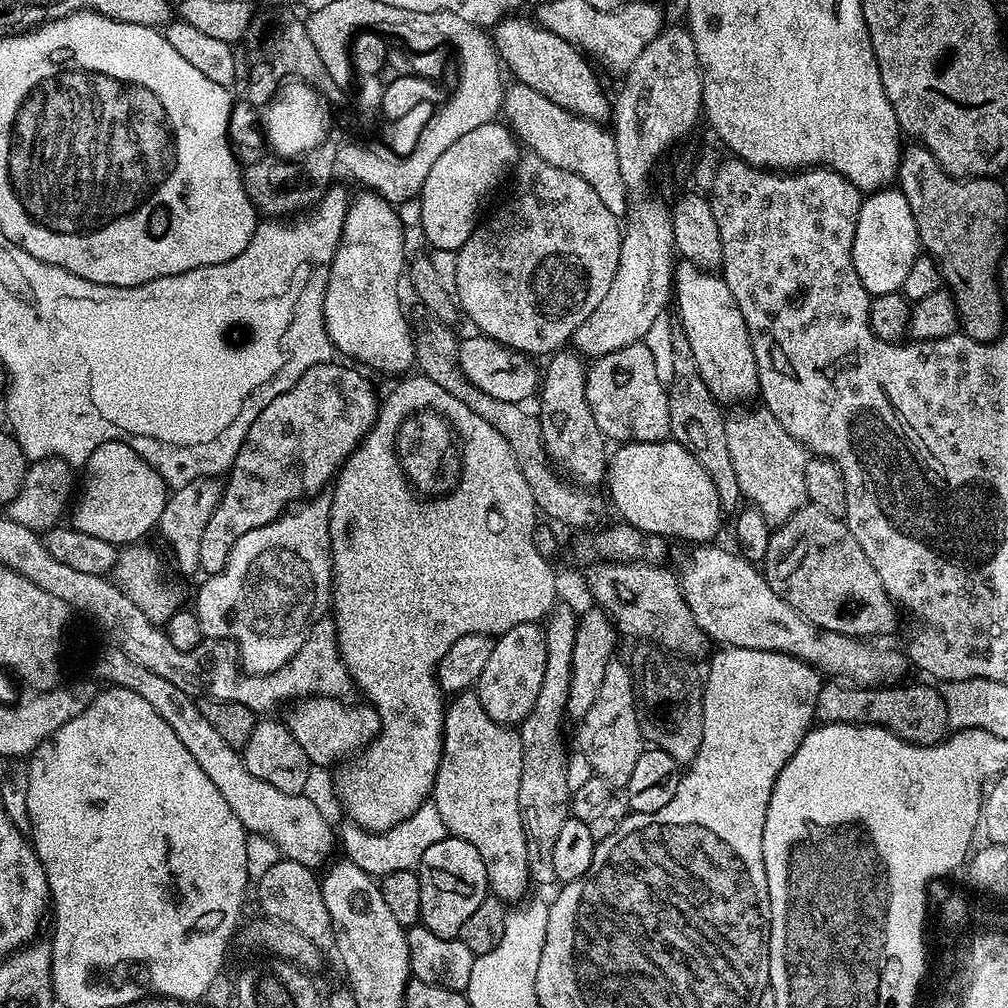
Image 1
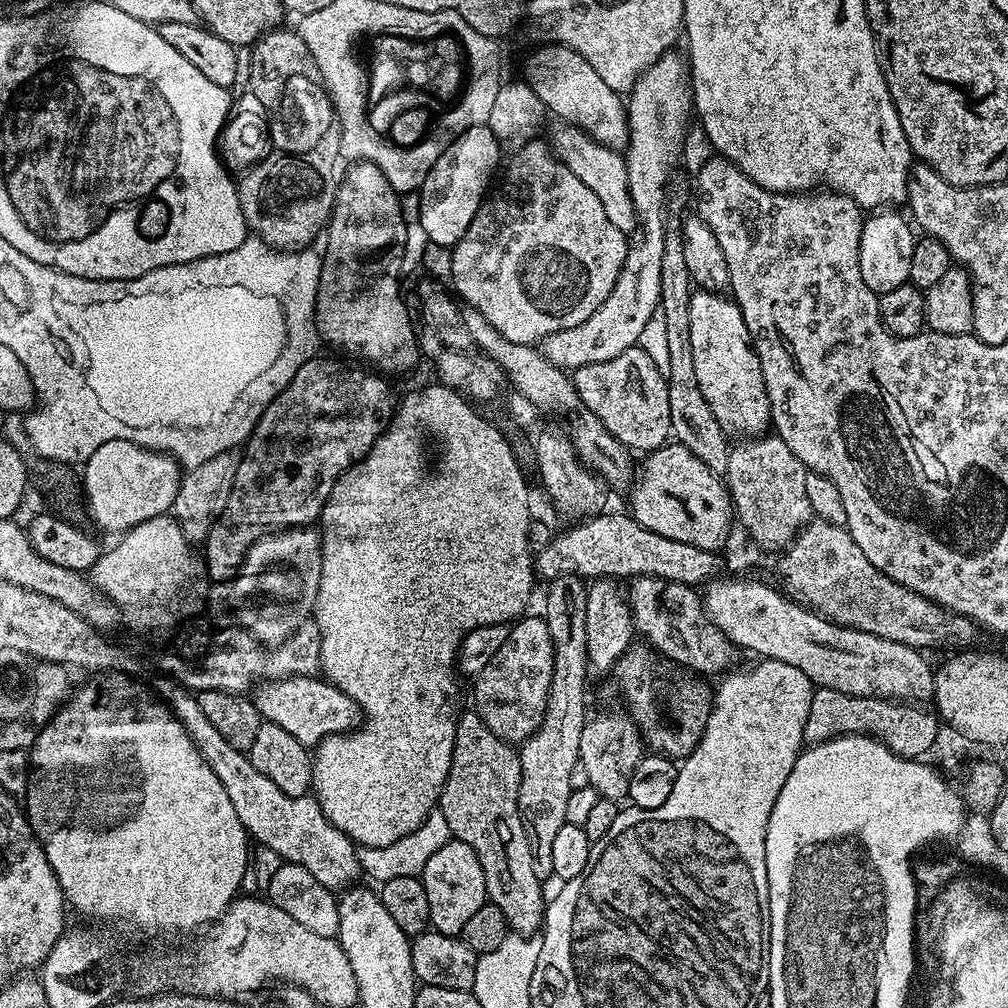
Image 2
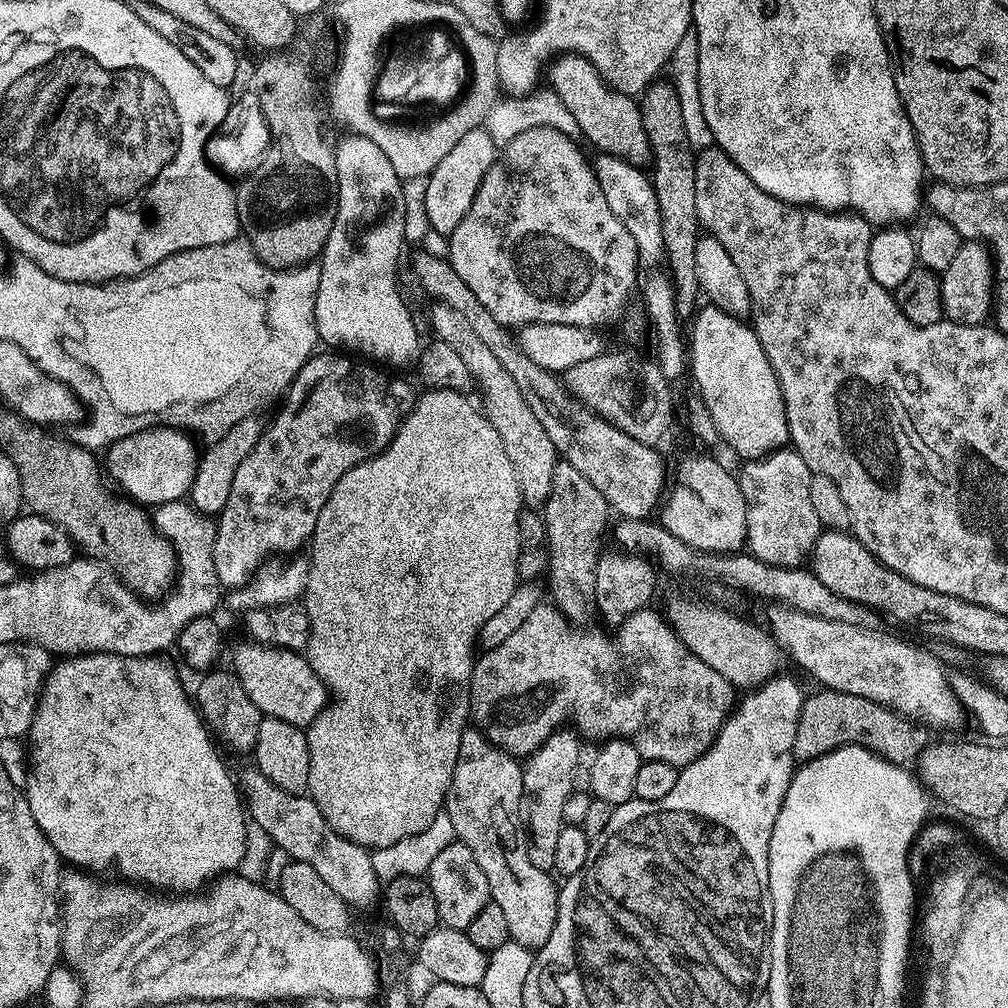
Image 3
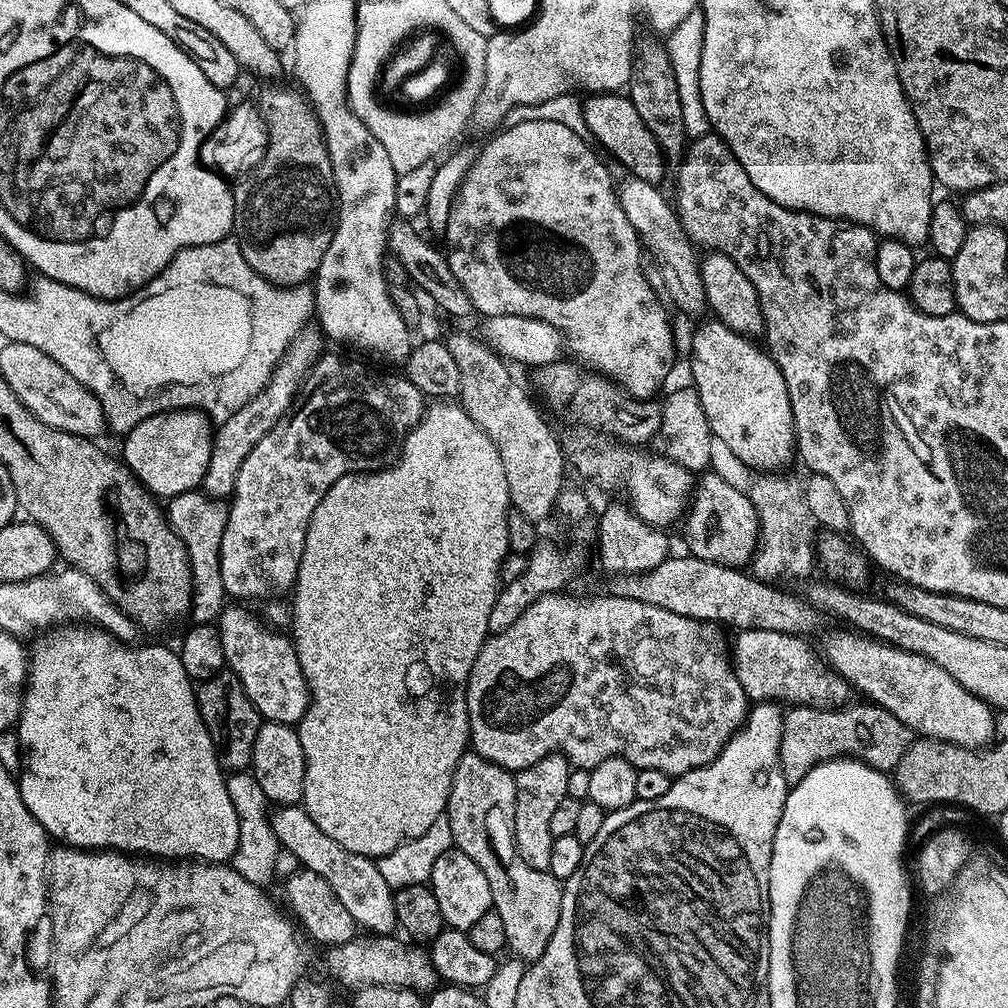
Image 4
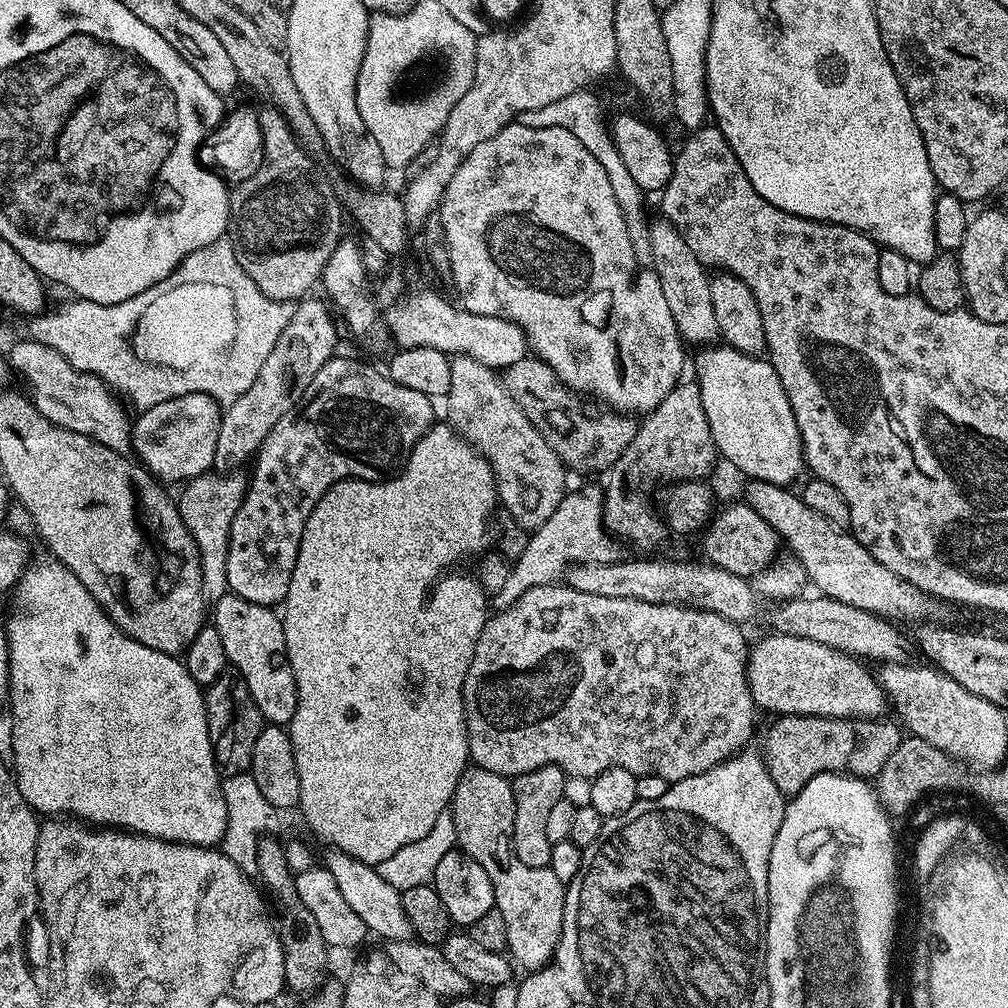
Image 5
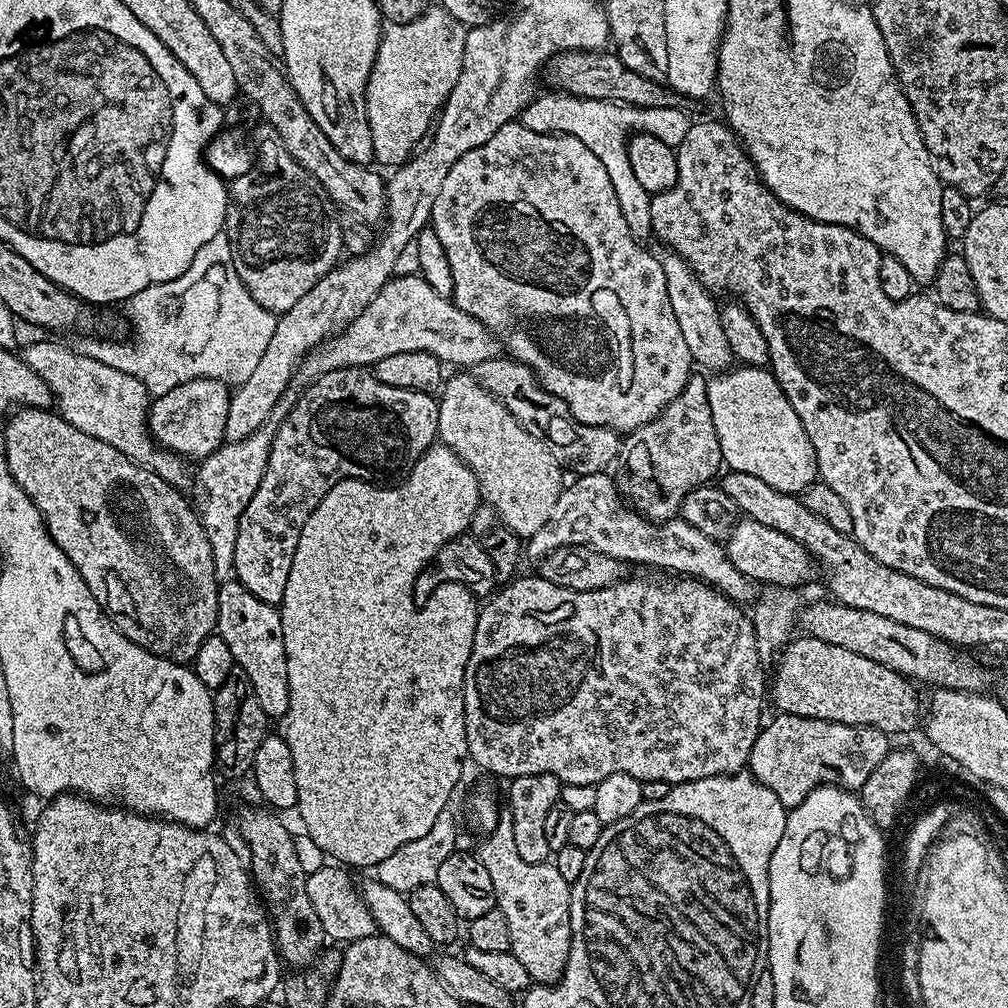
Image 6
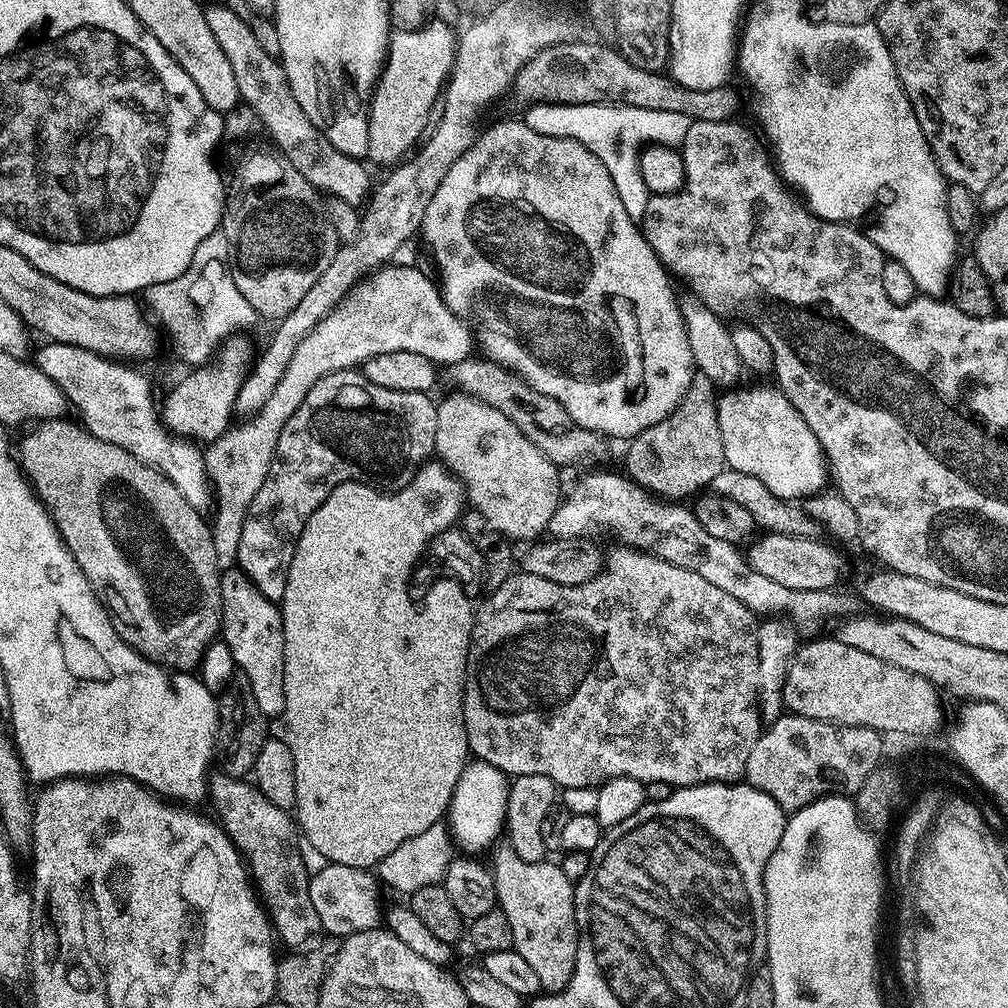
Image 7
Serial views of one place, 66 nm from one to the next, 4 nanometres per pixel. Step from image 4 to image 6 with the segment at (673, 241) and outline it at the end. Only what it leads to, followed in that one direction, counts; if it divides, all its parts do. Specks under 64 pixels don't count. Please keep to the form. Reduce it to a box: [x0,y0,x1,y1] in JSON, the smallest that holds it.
[660,254,733,374]

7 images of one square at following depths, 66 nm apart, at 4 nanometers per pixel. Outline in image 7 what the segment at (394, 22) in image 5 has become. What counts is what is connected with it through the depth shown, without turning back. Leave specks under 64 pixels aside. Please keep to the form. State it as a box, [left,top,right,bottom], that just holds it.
[368,27,457,166]

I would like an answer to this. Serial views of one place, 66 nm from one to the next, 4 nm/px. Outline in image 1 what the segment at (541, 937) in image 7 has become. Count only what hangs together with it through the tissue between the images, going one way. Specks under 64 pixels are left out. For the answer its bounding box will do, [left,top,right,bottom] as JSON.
[431,691,530,902]

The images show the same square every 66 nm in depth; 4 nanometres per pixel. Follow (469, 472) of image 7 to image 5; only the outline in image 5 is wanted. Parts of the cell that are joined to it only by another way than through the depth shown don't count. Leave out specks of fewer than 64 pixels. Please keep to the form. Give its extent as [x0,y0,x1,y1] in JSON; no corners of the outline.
[446,356,566,529]

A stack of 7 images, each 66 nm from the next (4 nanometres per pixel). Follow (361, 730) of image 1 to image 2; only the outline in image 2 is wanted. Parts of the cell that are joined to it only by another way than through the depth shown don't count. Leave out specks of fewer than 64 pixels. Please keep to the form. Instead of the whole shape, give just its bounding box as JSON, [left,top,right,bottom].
[254,674,362,746]

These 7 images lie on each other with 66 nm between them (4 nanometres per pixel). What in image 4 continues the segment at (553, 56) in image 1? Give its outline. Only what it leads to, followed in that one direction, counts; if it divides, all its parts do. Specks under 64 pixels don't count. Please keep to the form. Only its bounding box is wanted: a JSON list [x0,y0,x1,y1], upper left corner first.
[583,94,666,185]

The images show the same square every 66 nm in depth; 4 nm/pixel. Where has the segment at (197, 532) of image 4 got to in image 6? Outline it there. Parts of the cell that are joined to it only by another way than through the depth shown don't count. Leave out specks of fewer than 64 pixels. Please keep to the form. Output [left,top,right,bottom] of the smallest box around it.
[198,422,277,578]

